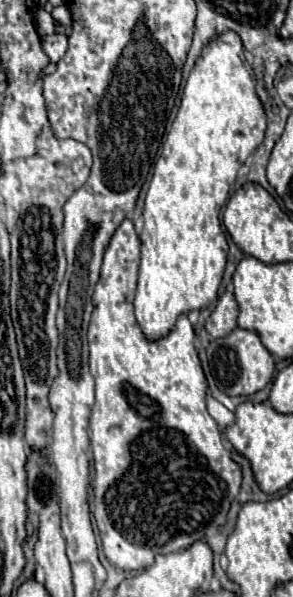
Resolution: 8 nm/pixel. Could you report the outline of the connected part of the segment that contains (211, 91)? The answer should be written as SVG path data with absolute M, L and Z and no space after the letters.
M234 31L216 37L214 43L210 41L202 49L202 55L198 57L186 81L178 115L154 167L142 213L142 261L134 299L138 325L150 339L164 337L174 327L178 315L192 309L204 309L218 295L228 255L226 235L220 225L220 209L230 197L230 185L234 185L238 169L248 159L248 155L262 145L266 131L266 113L256 95L256 75L242 53L242 39Z

